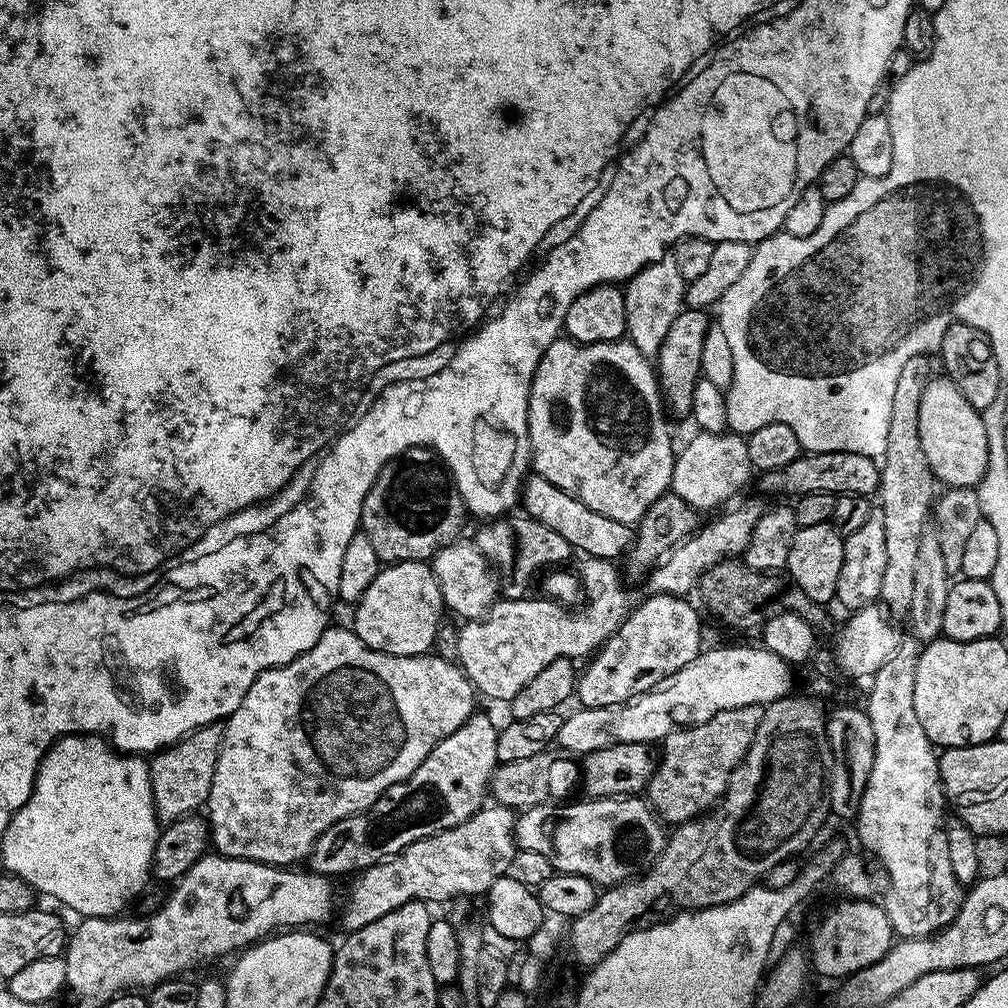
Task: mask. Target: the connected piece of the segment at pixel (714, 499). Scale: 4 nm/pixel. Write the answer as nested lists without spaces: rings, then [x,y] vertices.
[[[731,431],[695,433],[696,437],[675,453],[676,465],[672,467],[671,491],[682,498],[691,508],[716,508],[724,504],[751,476],[754,469],[747,439]]]

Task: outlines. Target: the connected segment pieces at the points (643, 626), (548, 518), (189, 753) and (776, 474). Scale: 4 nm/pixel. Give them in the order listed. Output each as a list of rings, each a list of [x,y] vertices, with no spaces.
[[[652,594],[640,605],[633,607],[628,616],[620,624],[620,629],[612,633],[606,643],[600,645],[598,651],[587,661],[588,669],[579,673],[576,682],[575,699],[583,707],[614,706],[624,704],[635,696],[650,692],[673,676],[686,662],[694,662],[694,658],[702,651],[700,644],[700,616],[691,604],[691,599],[682,596],[661,596]]]
[[[532,474],[525,479],[522,489],[522,508],[533,520],[542,522],[542,526],[550,526],[577,553],[584,556],[593,556],[603,560],[619,561],[632,547],[633,529],[622,522],[614,522],[614,518],[606,518],[606,514],[598,514],[598,510],[590,510],[578,498],[566,494],[566,490],[560,490],[554,486],[554,482],[548,482],[546,478]]]
[[[208,724],[196,732],[189,732],[178,744],[171,744],[151,757],[150,782],[156,807],[156,819],[161,825],[190,817],[208,802],[210,782],[214,782],[214,766],[224,737],[220,724]]]
[[[810,452],[801,454],[790,466],[773,472],[765,472],[759,477],[760,488],[764,492],[781,492],[784,496],[799,498],[806,494],[853,492],[859,496],[871,497],[880,486],[881,465],[866,454],[853,452]]]

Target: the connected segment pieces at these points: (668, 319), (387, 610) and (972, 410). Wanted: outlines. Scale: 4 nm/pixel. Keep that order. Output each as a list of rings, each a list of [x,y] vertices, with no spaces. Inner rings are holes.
[[[668,254],[662,260],[647,264],[641,272],[627,280],[623,288],[622,319],[628,327],[627,339],[638,345],[643,356],[655,358],[660,354],[660,347],[671,324],[674,323],[674,318],[678,318],[678,314],[686,307],[684,301],[686,281],[682,278],[682,274],[678,274],[675,255]]]
[[[400,560],[396,564],[381,567],[380,573],[366,586],[366,594],[354,605],[356,613],[350,621],[358,639],[379,652],[395,656],[423,656],[434,642],[440,621],[445,619],[446,607],[439,589],[439,580],[432,572],[431,563],[423,560]]]
[[[933,378],[922,394],[918,425],[923,451],[935,479],[948,488],[975,488],[986,474],[988,439],[981,409],[970,406],[953,380]]]

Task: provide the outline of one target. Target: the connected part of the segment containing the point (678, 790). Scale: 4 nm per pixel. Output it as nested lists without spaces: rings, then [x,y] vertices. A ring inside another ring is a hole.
[[[759,704],[722,710],[710,722],[692,728],[675,728],[658,748],[656,771],[646,789],[646,799],[665,825],[685,824],[713,809],[724,797],[734,770],[750,750],[764,708]]]

